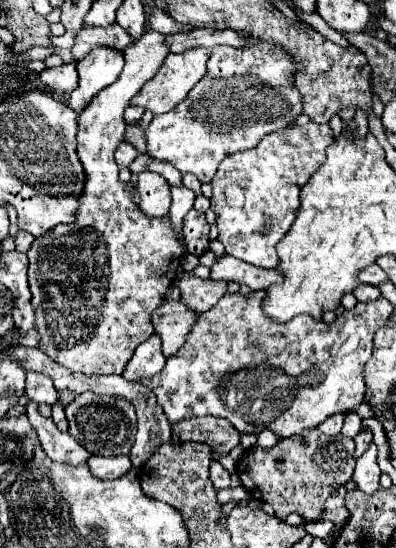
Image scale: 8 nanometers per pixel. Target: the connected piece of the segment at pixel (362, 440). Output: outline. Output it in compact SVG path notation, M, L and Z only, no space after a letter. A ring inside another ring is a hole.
M363 429L357 437L355 437L355 445L357 445L357 449L355 449L355 455L359 457L365 449L367 449L367 445L371 443L371 439L373 439L373 433L369 431L369 429Z

